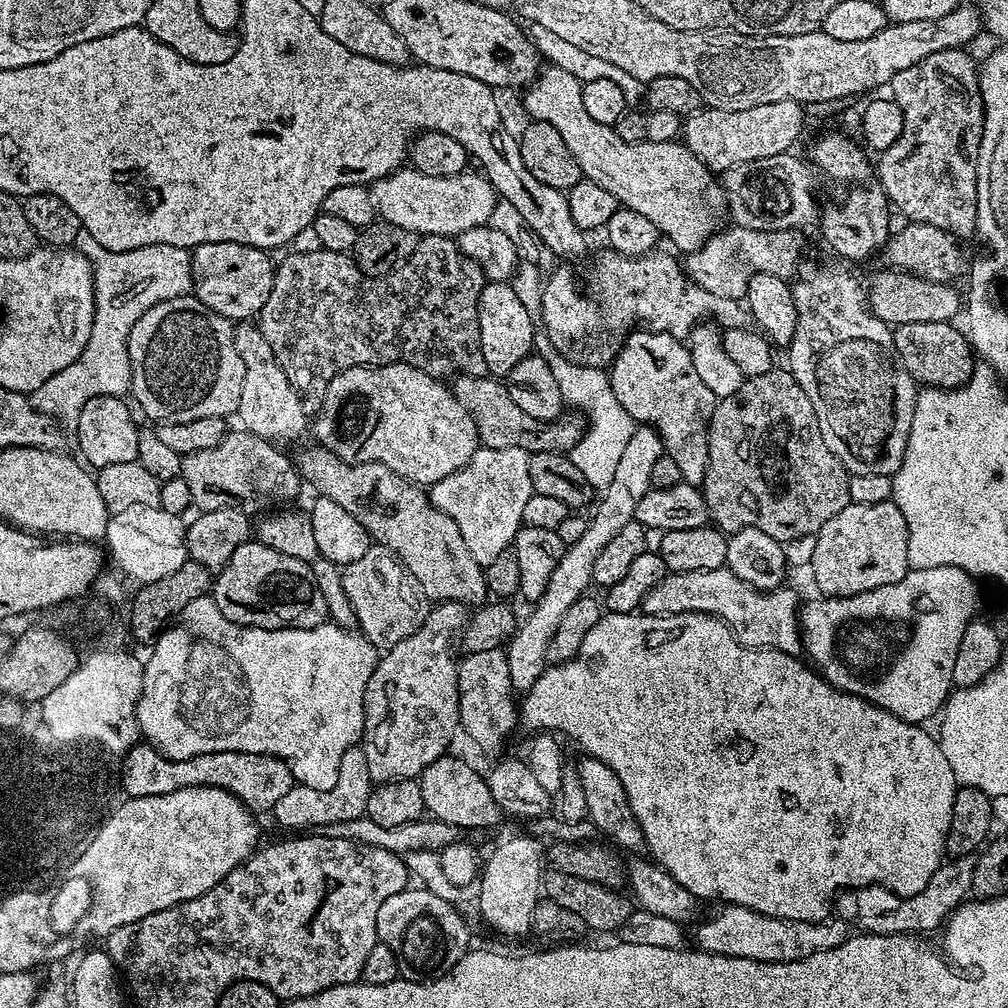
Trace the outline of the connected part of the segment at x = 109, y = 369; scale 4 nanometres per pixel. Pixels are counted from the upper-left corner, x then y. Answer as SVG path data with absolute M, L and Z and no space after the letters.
M88 238L81 239L78 248L92 263L96 287L96 309L90 338L73 364L54 374L54 378L34 393L36 407L61 425L75 422L82 406L86 406L90 398L123 397L131 389L132 363L128 339L134 324L142 318L142 314L146 314L146 310L158 306L158 302L192 292L192 254L189 249L155 244L125 252L111 252Z

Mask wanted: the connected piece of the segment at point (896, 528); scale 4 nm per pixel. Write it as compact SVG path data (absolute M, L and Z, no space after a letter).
M894 502L882 504L847 503L838 514L820 527L812 548L812 576L825 597L857 596L878 586L890 586L910 571L908 566L908 527L906 518Z

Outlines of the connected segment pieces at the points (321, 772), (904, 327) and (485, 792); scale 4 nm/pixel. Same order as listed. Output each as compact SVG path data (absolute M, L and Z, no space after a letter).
M205 595L185 606L175 623L156 636L150 649L152 653L143 661L144 677L136 703L136 727L139 735L169 760L185 760L211 752L249 752L255 756L276 756L288 765L293 780L299 777L305 785L321 790L337 779L338 762L342 754L361 743L364 734L364 691L375 670L378 650L355 631L333 622L319 624L317 628L245 628L242 624L227 620L216 603Z
M906 322L895 325L891 329L892 345L896 347L896 359L900 366L912 375L917 385L929 388L958 388L973 379L972 360L974 361L974 349L965 333L956 329L952 322Z
M445 754L430 762L430 766L426 766L426 770L418 777L425 813L431 819L441 820L460 830L488 828L498 823L502 813L490 794L487 779L483 775L479 776L466 761L452 755Z

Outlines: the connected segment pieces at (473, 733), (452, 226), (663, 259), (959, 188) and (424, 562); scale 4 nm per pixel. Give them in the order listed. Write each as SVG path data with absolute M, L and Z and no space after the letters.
M501 648L484 650L464 656L457 665L458 690L464 692L464 713L460 715L460 728L468 731L468 736L484 752L496 752L508 740L512 731L517 731L518 700L515 688L510 682L507 653Z
M404 166L373 182L370 186L372 205L385 224L414 230L421 237L458 238L474 226L489 223L492 211L496 209L498 197L492 181L487 175L479 175L465 170L458 176L427 176L411 166Z
M604 250L604 253L602 253L601 256L593 262L592 269L590 269L588 272L588 292L592 296L583 296L583 294L580 293L580 288L578 285L576 285L576 280L574 277L572 277L572 272L568 268L558 269L557 272L549 278L549 280L547 277L546 283L543 285L544 313L542 316L542 323L544 322L544 326L548 330L548 332L546 332L546 338L553 343L554 347L556 347L556 350L561 356L564 356L576 364L607 369L609 365L611 365L612 361L616 359L616 354L620 351L626 337L633 331L634 325L632 325L632 323L634 323L635 320L641 320L641 322L644 323L641 325L651 326L653 329L659 330L661 332L670 332L677 338L687 337L689 333L691 333L692 329L696 327L698 321L701 318L707 317L704 316L707 314L707 312L713 312L713 314L717 316L715 319L719 321L719 323L723 325L725 329L737 327L739 320L736 319L739 318L740 312L738 309L736 309L738 307L735 303L723 300L720 297L715 297L714 294L708 293L706 290L700 288L699 285L693 283L692 280L689 279L689 277L686 275L685 269L682 267L681 261L676 261L675 258L671 256L671 254L673 255L671 251L668 251L669 253L660 251L661 250L653 250L648 252L645 256L623 256L622 254L618 254L617 252L611 250Z
M951 48L950 50L942 50L938 54L930 54L926 58L922 58L922 62L910 66L910 70L896 72L890 82L890 89L892 88L890 99L896 103L898 110L902 110L902 134L898 138L898 142L894 142L894 146L890 146L885 152L879 153L878 160L880 160L880 165L877 163L874 168L875 179L878 181L884 195L888 197L889 205L895 211L908 216L909 221L940 227L946 232L951 232L957 238L968 236L971 232L975 233L978 228L978 213L976 210L976 155L980 149L980 133L984 122L984 104L980 100L977 73L977 62L968 55L964 48Z
M311 446L294 463L303 479L317 488L320 496L330 498L350 510L377 545L395 554L418 578L429 601L452 601L467 606L480 606L489 595L485 569L466 550L462 530L432 505L432 497L419 484L413 484L384 464L348 464L329 448Z

